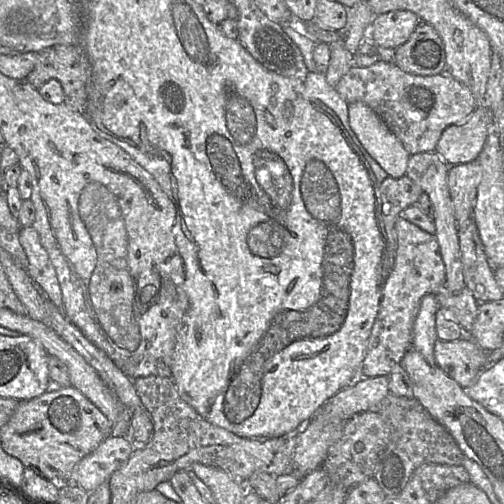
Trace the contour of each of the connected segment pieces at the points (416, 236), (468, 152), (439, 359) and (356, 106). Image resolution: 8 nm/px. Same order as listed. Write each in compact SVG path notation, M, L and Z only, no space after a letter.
M399 217L395 222L397 248L393 268L384 285L376 319L371 328L360 368L364 378L388 376L413 344L413 325L421 299L445 286L445 265L434 234Z
M477 107L465 121L451 125L442 132L435 151L449 166L477 160L492 121L490 107Z
M470 336L454 341L437 339L434 345L435 364L462 388L471 386L487 367L487 352Z
M362 102L350 103L348 113L351 128L388 176L406 175L410 154L379 115Z

